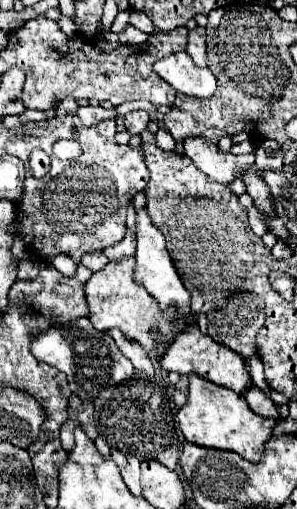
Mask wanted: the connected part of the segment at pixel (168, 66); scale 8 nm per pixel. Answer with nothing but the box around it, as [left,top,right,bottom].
[155,52,217,98]

